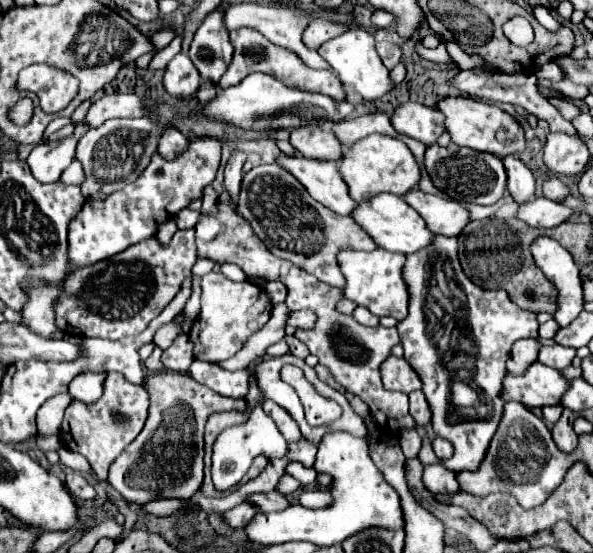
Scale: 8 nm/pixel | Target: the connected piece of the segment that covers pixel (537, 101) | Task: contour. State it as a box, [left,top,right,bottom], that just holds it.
[453,68,577,136]

